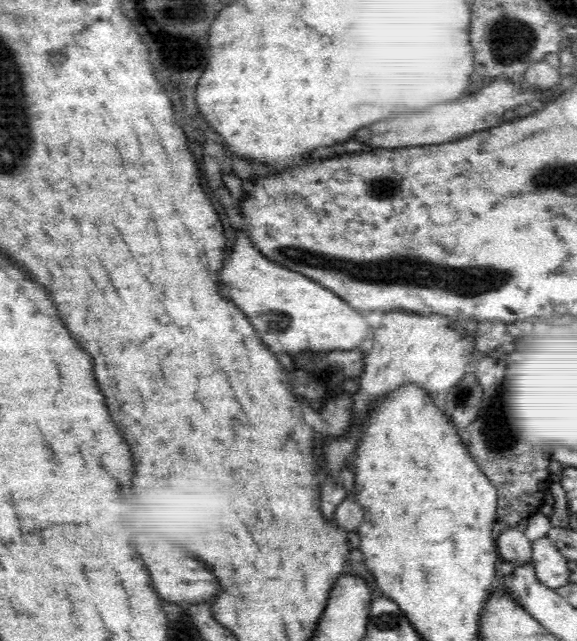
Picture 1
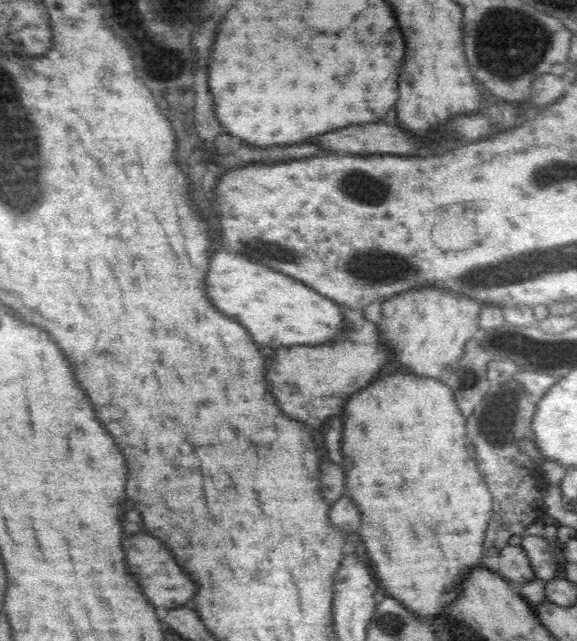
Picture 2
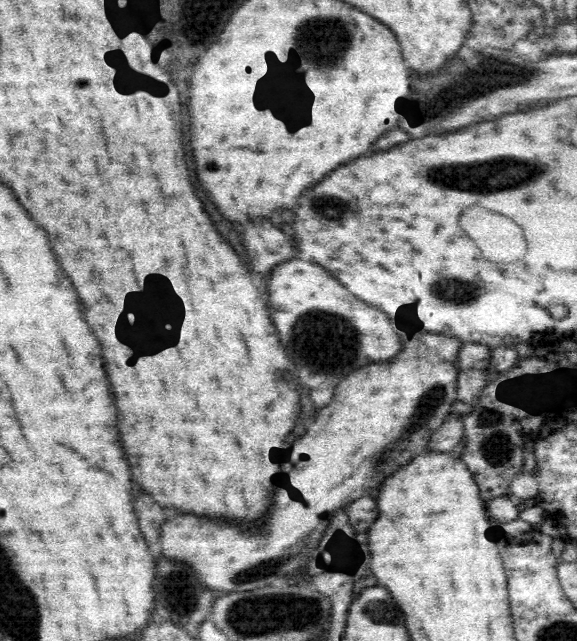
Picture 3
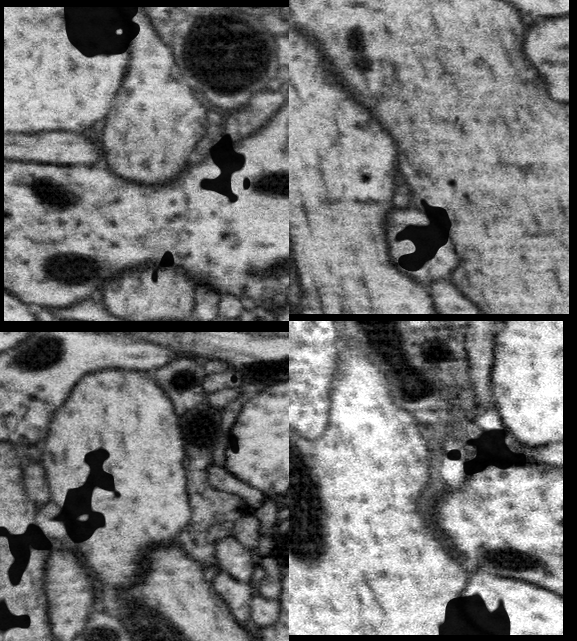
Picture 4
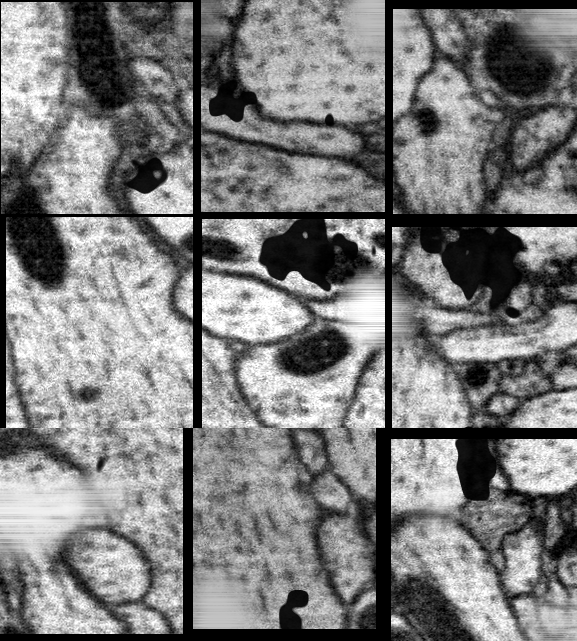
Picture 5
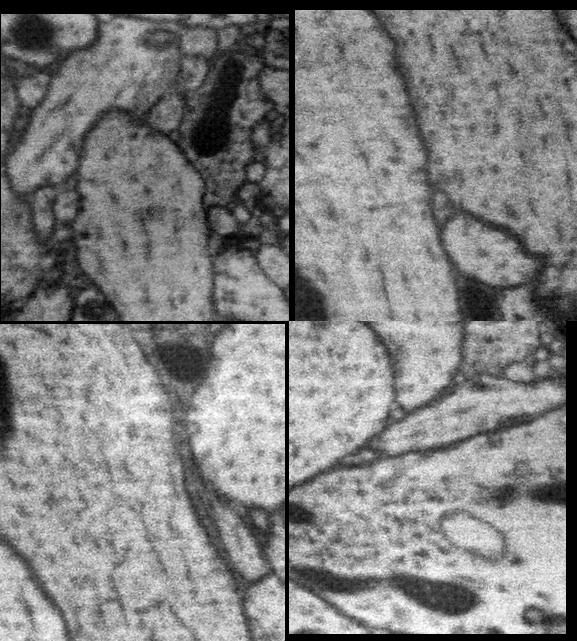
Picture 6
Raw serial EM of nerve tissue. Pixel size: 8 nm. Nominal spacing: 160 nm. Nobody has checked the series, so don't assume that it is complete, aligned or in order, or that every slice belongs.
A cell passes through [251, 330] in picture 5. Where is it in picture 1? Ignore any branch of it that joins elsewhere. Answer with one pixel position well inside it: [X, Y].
[313, 318]

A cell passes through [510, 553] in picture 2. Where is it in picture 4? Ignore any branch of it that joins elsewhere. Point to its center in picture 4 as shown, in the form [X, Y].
[237, 595]

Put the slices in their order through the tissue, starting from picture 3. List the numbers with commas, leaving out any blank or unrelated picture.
3, 6, 1, 2, 4, 5

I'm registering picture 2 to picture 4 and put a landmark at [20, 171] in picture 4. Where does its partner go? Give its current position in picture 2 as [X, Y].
[305, 165]

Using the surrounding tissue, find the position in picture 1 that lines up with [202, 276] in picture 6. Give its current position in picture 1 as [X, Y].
[490, 583]

